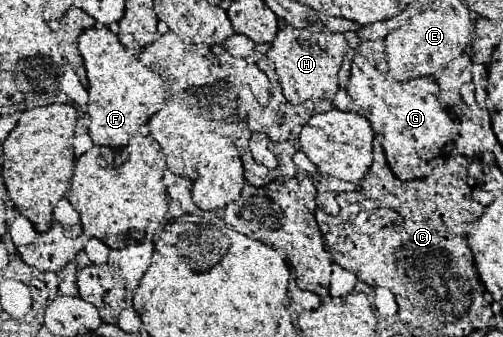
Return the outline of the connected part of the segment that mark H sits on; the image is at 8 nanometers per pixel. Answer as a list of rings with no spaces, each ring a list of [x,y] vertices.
[[[282,25],[276,39],[272,41],[272,47],[268,51],[268,59],[274,63],[282,93],[288,103],[302,103],[302,101],[332,101],[336,89],[338,89],[338,71],[342,67],[344,55],[348,47],[340,33],[326,33],[320,31],[316,35],[306,31],[296,31],[290,25]]]

